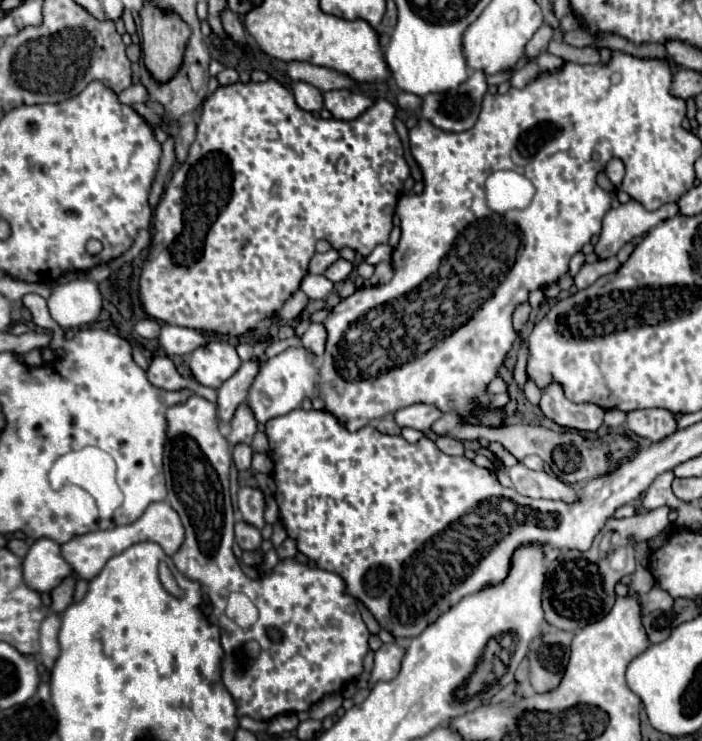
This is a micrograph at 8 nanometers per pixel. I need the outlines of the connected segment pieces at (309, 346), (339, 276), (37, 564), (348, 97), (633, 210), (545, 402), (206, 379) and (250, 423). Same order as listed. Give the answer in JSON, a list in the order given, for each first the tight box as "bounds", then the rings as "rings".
[{"bounds":[301,323,327,357],"rings":[[[311,323],[307,333],[301,337],[301,343],[309,353],[313,353],[315,357],[321,357],[323,349],[325,349],[325,335],[327,333],[321,323]]]},{"bounds":[325,259,353,283],"rings":[[[337,259],[325,273],[327,279],[331,279],[333,283],[339,283],[339,281],[345,281],[353,271],[353,263],[345,261],[345,259]]]},{"bounds":[23,539,71,593],"rings":[[[39,539],[31,545],[23,559],[25,585],[37,593],[53,591],[67,575],[71,575],[69,563],[61,557],[61,547],[51,539]]]},{"bounds":[323,89,373,121],"rings":[[[349,89],[327,91],[323,95],[323,99],[325,99],[325,107],[331,111],[331,115],[337,119],[345,119],[345,121],[359,117],[373,105],[373,99],[369,99],[361,93],[349,91]]]},{"bounds":[595,201,679,259],"rings":[[[629,201],[619,205],[617,209],[609,209],[603,219],[603,231],[595,245],[595,253],[599,259],[609,259],[619,253],[619,249],[635,237],[641,237],[651,227],[661,223],[663,219],[675,217],[679,213],[677,203],[667,203],[655,213],[643,209],[637,201]]]},{"bounds":[539,383,605,431],"rings":[[[549,383],[543,389],[539,407],[555,423],[563,427],[575,427],[579,431],[597,431],[605,413],[599,405],[569,401],[559,383]]]},{"bounds":[189,341,241,389],"rings":[[[209,341],[197,347],[189,357],[189,369],[197,383],[219,389],[219,385],[229,379],[241,365],[241,359],[231,343]]]},{"bounds":[227,403,257,447],"rings":[[[243,403],[235,411],[235,417],[231,419],[231,433],[227,435],[229,447],[235,447],[237,443],[249,445],[255,431],[257,431],[257,421],[255,421],[255,417],[251,417],[251,409],[247,409],[247,405]]]}]

